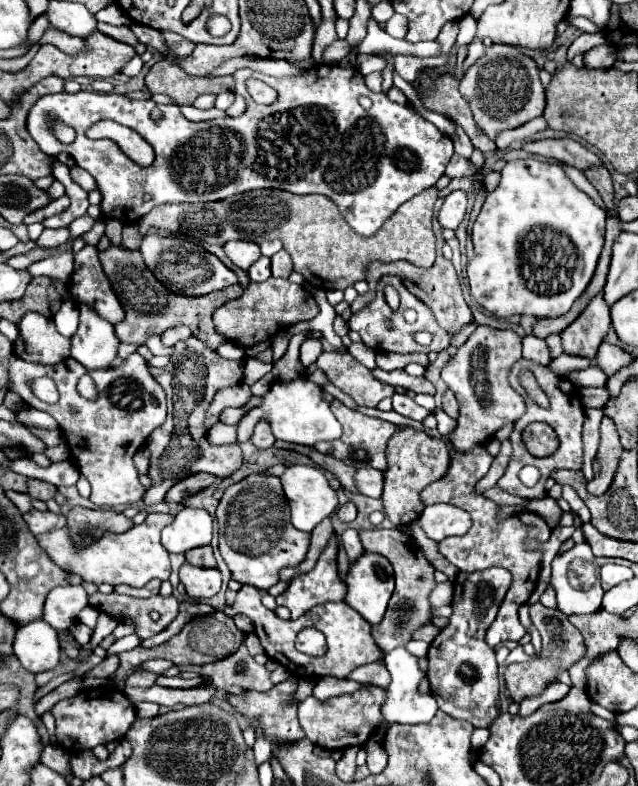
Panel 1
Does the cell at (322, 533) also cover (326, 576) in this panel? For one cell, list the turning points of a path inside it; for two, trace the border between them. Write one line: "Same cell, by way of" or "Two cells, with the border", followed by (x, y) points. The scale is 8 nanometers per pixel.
Two cells, with the border (288, 583), (296, 575), (306, 574), (313, 570), (319, 556), (328, 546), (329, 540), (336, 535)

